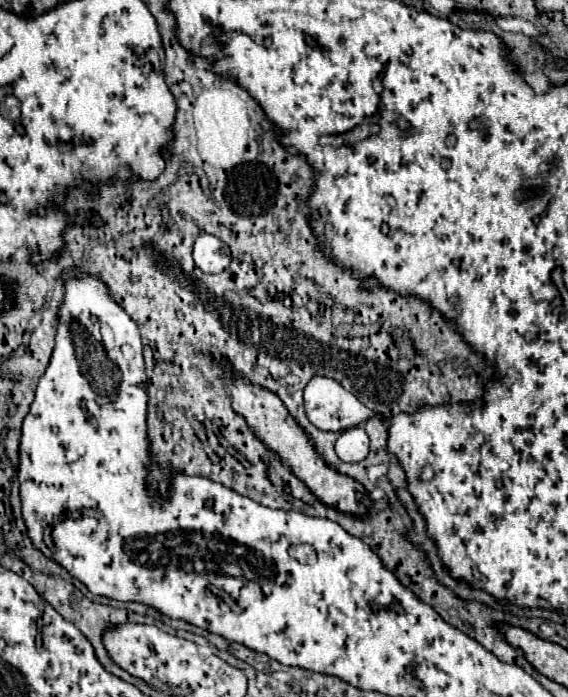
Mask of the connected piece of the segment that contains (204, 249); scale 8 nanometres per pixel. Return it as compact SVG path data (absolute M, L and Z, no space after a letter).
M201 233L193 247L193 259L197 267L205 273L219 273L231 263L231 251L229 245L221 239Z

